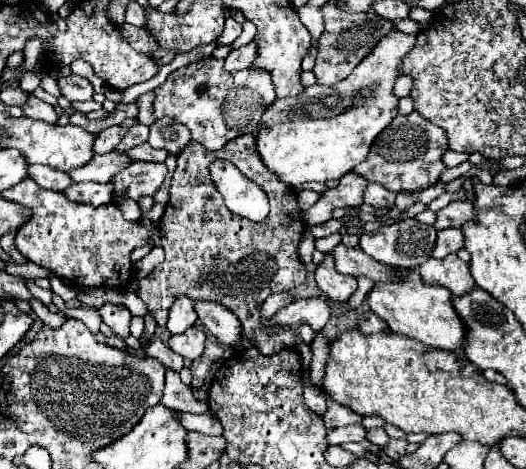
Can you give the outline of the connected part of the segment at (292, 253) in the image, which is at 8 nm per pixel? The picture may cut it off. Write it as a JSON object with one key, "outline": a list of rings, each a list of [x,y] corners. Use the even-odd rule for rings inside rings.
{"outline":[[[240,135],[216,153],[208,153],[208,149],[196,143],[184,147],[172,177],[170,203],[160,219],[160,233],[166,259],[150,275],[138,279],[136,289],[136,295],[148,305],[148,311],[160,327],[166,327],[176,297],[186,295],[192,301],[216,301],[230,309],[240,319],[244,335],[248,335],[254,347],[262,353],[270,355],[284,349],[284,343],[276,343],[278,331],[262,325],[260,305],[272,293],[290,291],[304,283],[306,267],[298,257],[304,221],[292,189],[280,185],[280,181],[264,169],[260,157],[256,157],[252,135]],[[214,159],[232,161],[268,195],[270,213],[266,221],[254,223],[240,215],[232,215],[226,209],[224,199],[216,191],[208,173],[208,163]]]}

